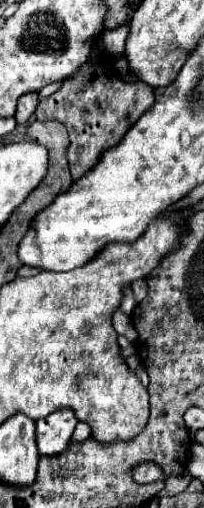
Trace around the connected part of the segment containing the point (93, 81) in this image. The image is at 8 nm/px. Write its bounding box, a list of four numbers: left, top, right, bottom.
[36,59,154,179]

